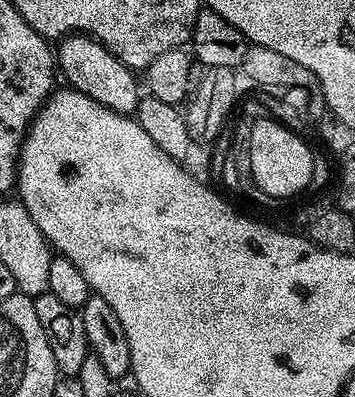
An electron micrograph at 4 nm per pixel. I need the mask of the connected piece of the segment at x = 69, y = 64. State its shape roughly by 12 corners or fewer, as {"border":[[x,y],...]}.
{"border":[[79,31],[58,45],[71,88],[135,114],[137,74]]}

